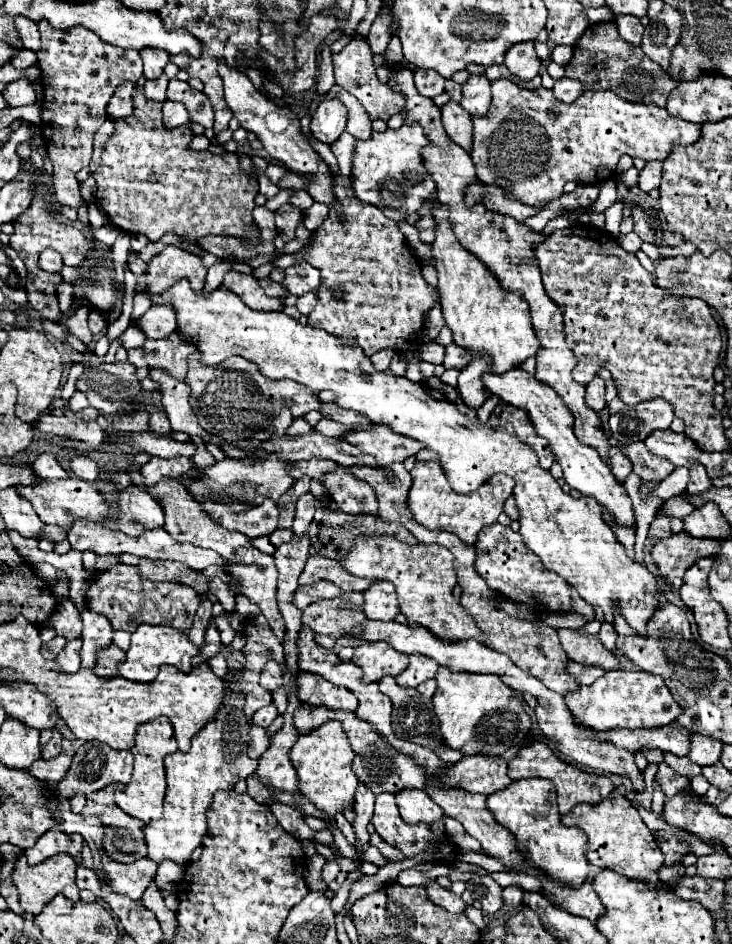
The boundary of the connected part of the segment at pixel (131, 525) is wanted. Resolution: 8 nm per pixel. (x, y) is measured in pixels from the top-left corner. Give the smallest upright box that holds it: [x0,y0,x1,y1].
[117,489,163,537]

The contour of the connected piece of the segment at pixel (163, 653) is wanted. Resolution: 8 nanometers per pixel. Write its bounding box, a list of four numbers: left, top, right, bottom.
[119,623,197,683]

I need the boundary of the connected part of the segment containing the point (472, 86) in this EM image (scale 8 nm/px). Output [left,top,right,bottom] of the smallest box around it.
[461,75,491,115]

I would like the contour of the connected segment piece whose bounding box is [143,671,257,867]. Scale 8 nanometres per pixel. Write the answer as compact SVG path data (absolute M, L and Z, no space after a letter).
M229 671L223 677L227 697L223 699L215 719L191 739L191 749L187 753L177 751L165 757L167 795L163 801L163 817L147 823L143 829L149 847L147 857L153 861L171 859L181 867L189 865L191 853L201 845L203 835L207 833L205 813L213 801L213 793L219 789L233 789L239 779L247 779L257 769L257 761L247 755L251 721L243 713L243 693L235 693L231 681L235 681L235 673Z

